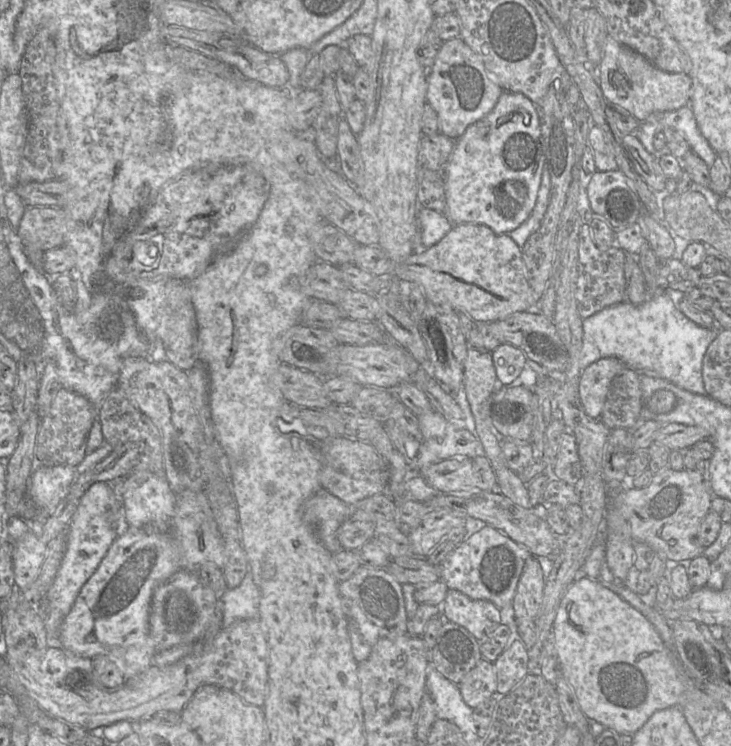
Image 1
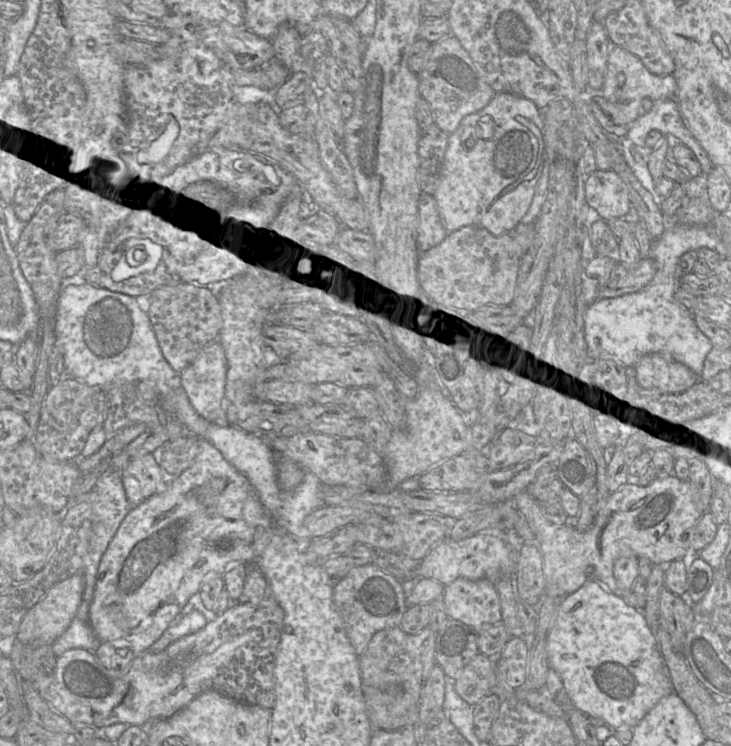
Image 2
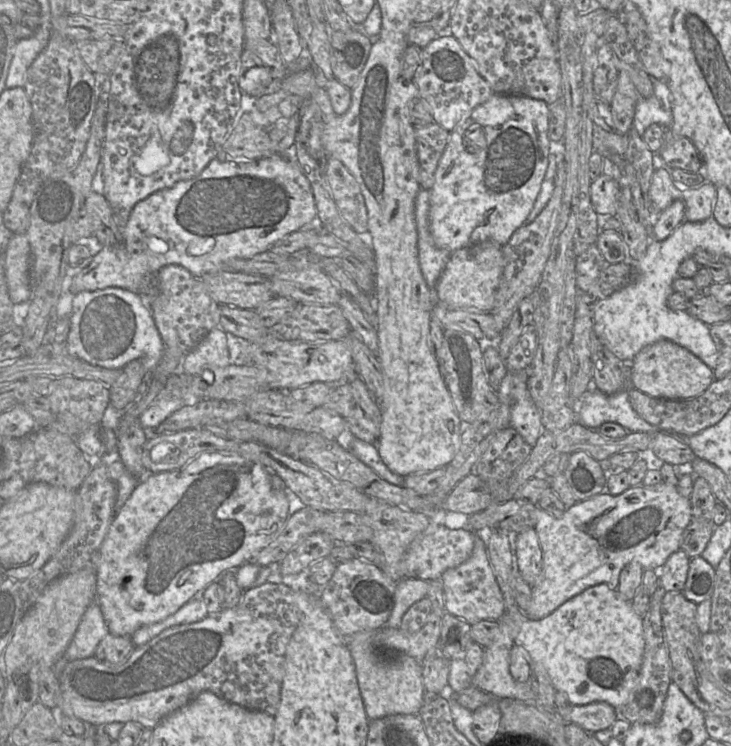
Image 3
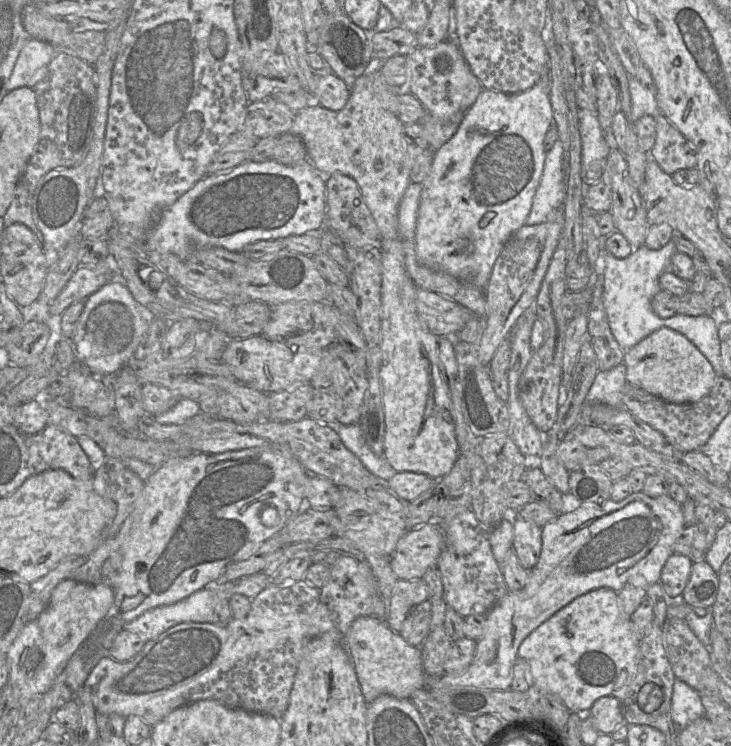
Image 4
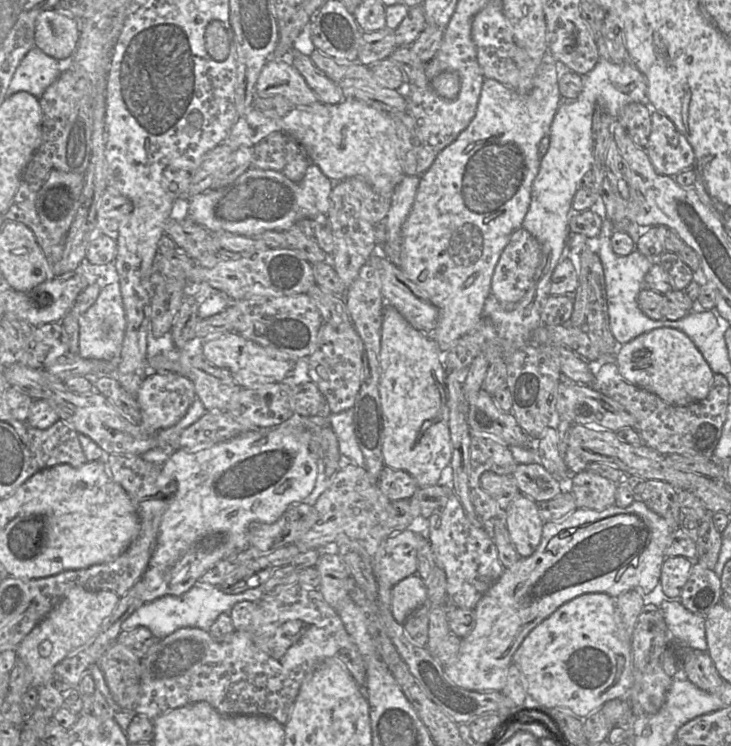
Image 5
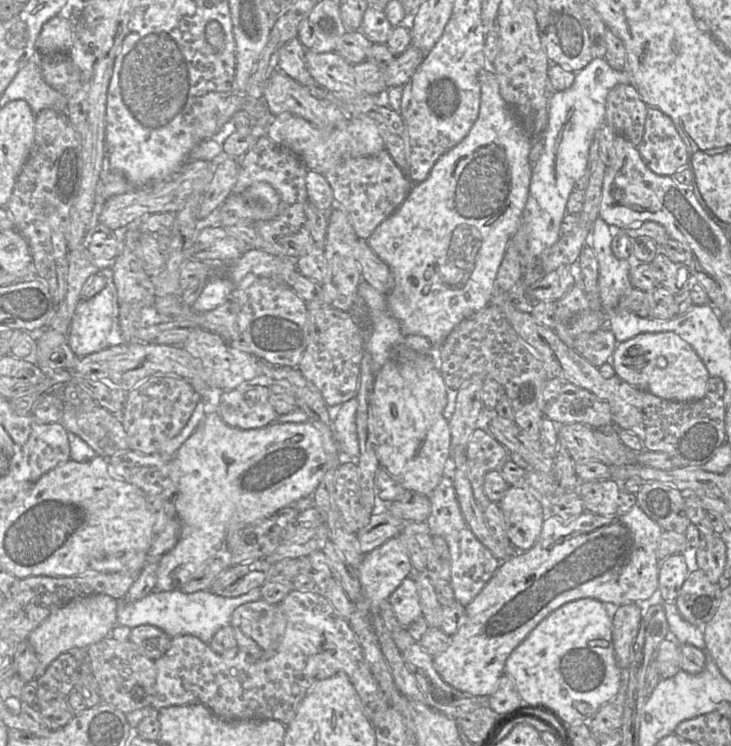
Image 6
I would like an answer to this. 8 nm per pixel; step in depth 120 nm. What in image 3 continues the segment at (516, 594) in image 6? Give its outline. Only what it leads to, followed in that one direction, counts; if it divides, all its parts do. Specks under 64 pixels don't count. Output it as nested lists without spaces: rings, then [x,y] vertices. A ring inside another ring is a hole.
[[[664,482],[652,486],[631,486],[616,496],[604,491],[577,501],[566,509],[561,518],[554,518],[538,507],[534,529],[542,551],[542,572],[531,586],[531,601],[525,616],[530,620],[543,619],[570,598],[598,584],[607,584],[616,590],[621,570],[631,562],[639,563],[643,569],[659,571],[669,556],[680,550],[682,534],[692,518],[690,499],[680,495],[677,486]],[[506,612],[498,623],[498,636],[485,648],[482,664],[474,675],[471,686],[498,700],[511,699],[525,704],[537,704],[529,680],[526,683],[517,683],[509,672],[510,651],[515,644],[519,627]]]

